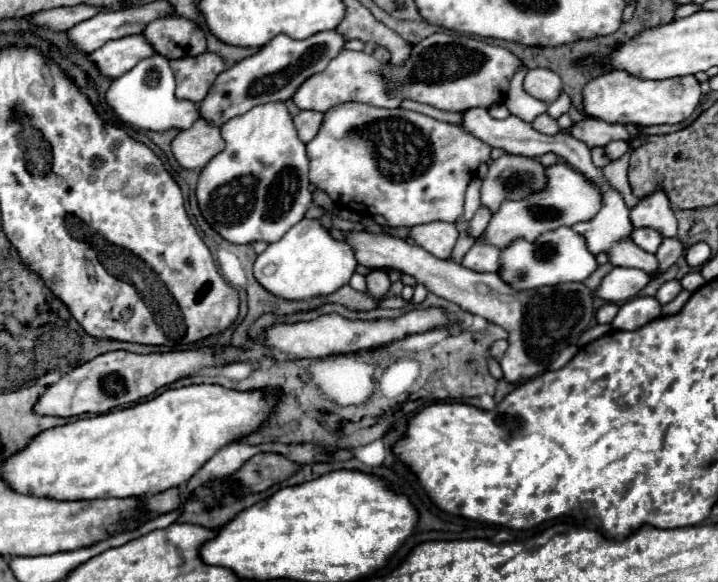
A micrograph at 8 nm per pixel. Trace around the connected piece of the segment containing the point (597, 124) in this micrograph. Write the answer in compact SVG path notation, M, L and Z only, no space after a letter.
M588 117L580 123L574 123L574 127L570 129L570 135L584 141L588 147L598 147L598 145L604 147L604 145L608 145L610 141L616 141L616 139L634 143L634 139L628 135L624 125L606 123L602 119L594 119L594 117Z

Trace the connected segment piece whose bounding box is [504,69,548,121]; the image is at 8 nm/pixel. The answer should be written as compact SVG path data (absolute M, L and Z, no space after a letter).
M520 69L520 73L516 73L510 81L510 89L508 89L508 95L504 99L508 111L512 115L518 115L520 119L524 121L534 121L538 115L546 113L548 109L548 103L542 101L542 99L536 99L532 95L528 95L524 89L522 89L522 79L526 75L526 69Z

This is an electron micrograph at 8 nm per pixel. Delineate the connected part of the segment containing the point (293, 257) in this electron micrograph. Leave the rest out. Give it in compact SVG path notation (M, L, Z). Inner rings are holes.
M302 219L280 241L258 255L254 263L254 277L270 293L284 299L308 299L328 295L346 285L356 271L356 257L346 241L336 241L328 229L316 219Z

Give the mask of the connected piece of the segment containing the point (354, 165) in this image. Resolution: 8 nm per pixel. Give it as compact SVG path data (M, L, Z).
M342 103L324 115L316 139L306 145L310 183L326 191L336 205L364 207L364 215L382 215L388 227L414 227L432 221L456 221L464 211L464 193L482 163L490 161L492 147L464 131L408 109L380 109L366 103Z

